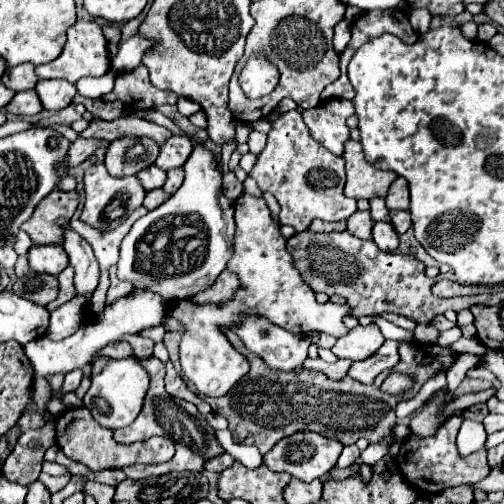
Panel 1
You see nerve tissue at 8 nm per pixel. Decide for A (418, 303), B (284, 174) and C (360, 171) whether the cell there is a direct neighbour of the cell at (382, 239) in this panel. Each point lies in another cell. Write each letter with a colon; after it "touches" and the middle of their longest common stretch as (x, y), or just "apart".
A: touches (381, 249)
B: apart
C: apart

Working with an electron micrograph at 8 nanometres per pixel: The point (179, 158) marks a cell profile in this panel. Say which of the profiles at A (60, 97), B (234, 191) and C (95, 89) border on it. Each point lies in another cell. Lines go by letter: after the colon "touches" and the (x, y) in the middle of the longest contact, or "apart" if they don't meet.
A: apart
B: apart
C: apart

